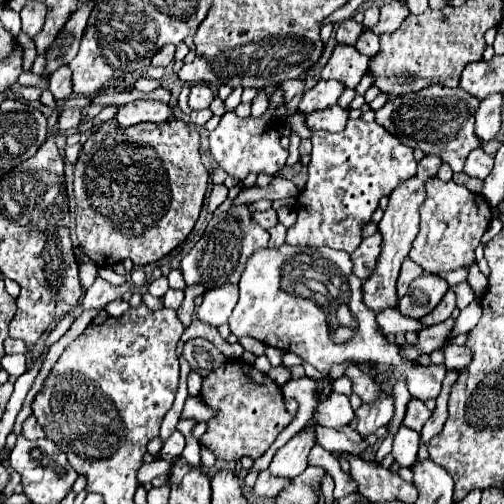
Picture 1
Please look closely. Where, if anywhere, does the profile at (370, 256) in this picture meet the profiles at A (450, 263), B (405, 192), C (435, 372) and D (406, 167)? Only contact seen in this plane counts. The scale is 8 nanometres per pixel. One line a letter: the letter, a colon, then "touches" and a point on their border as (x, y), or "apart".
A: apart
B: touches (377, 258)
C: touches (353, 270)
D: touches (357, 246)

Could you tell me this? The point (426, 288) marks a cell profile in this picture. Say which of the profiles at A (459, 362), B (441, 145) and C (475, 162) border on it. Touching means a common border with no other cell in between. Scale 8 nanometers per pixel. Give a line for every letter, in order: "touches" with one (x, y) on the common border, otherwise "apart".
A: apart
B: apart
C: apart

